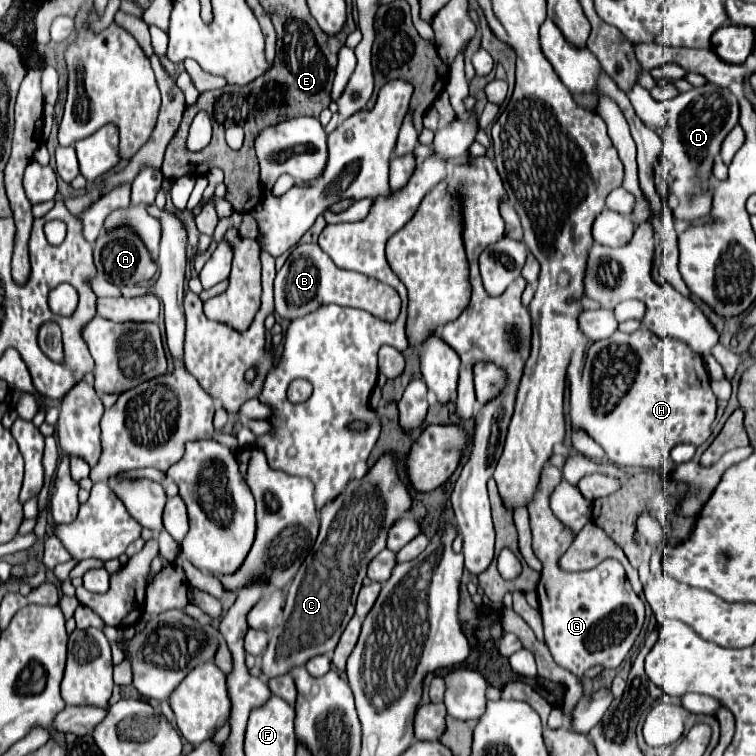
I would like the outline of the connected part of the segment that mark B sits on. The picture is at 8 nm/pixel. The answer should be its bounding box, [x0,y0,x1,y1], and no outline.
[275,245,401,321]

